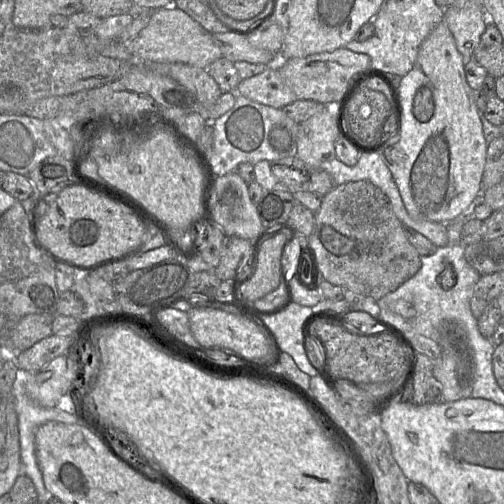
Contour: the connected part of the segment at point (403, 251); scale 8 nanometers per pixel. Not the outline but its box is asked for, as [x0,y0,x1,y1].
[307,180,421,300]

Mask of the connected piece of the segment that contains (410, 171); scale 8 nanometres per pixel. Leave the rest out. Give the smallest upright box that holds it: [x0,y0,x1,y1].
[382,21,489,222]

